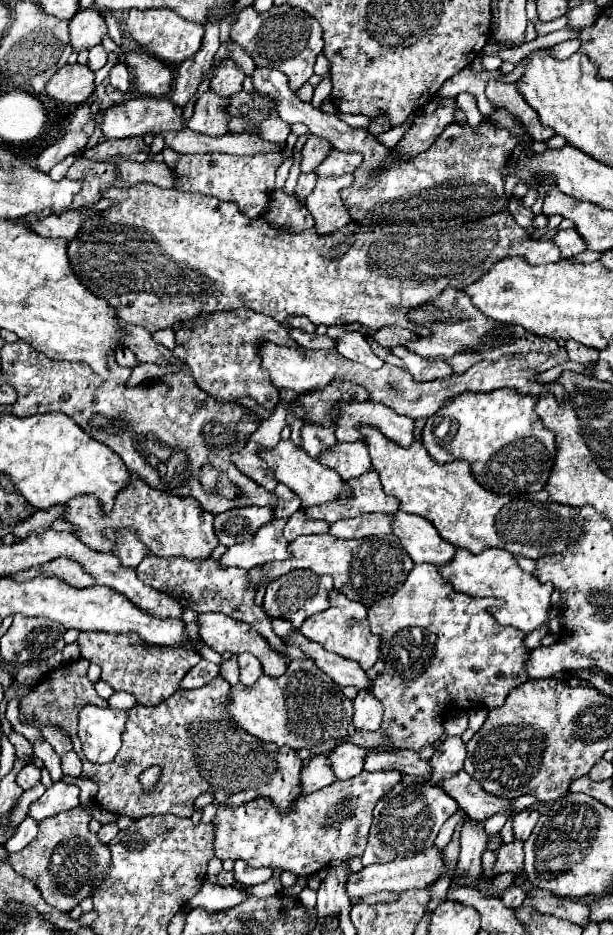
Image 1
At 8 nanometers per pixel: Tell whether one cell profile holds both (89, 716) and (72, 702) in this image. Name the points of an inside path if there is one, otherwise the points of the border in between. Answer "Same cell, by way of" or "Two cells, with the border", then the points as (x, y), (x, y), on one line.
Two cells, with the border (83, 759), (83, 747), (81, 745), (81, 740), (79, 739), (78, 730), (80, 711), (87, 705), (108, 707)

